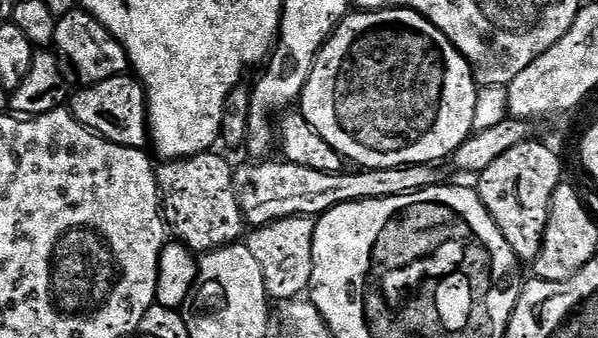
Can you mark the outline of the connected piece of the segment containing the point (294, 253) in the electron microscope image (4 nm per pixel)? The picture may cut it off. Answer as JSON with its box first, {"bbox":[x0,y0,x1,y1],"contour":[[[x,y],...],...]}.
{"bbox":[247,215,316,302],"contour":[[[309,215],[286,217],[268,225],[255,227],[247,237],[250,252],[262,267],[266,290],[271,299],[285,302],[301,297],[313,276],[313,234],[316,221]]]}

